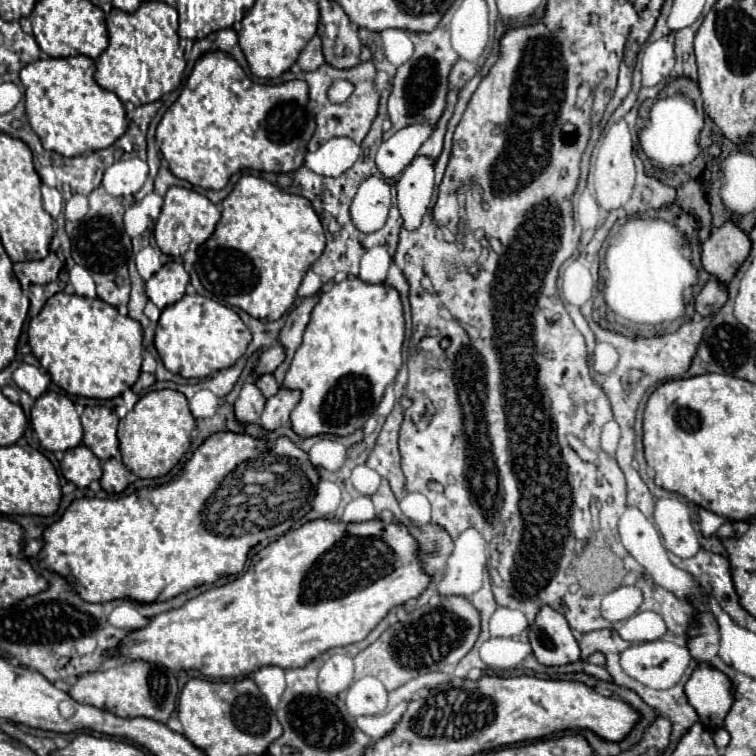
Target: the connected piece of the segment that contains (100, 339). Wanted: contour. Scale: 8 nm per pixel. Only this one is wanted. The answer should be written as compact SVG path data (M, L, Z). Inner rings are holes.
M58 292L42 308L42 312L28 324L28 344L42 368L50 374L52 382L64 392L84 398L110 400L122 396L140 376L142 366L142 326L130 316L122 316L114 306L100 298L82 298L76 294Z

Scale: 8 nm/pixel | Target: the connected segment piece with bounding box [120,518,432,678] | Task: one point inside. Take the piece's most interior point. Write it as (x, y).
(326, 584)

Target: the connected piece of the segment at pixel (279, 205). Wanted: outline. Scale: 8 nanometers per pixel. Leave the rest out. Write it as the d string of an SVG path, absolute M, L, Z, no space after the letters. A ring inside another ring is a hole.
M244 174L222 202L222 218L214 230L214 236L208 238L202 248L198 248L196 272L202 286L214 296L222 298L228 306L238 306L248 312L252 318L262 322L278 320L296 300L296 290L308 272L308 268L324 252L324 228L314 212L310 200L288 194L274 184L266 182L260 176Z

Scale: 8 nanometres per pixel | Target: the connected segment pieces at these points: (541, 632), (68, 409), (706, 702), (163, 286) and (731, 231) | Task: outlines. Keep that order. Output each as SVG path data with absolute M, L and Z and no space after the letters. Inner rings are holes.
M542 606L538 612L536 622L528 630L528 640L536 660L544 666L564 666L580 660L580 648L566 618L550 606Z
M58 392L42 394L32 406L32 428L44 450L70 450L82 442L80 416L72 400Z
M698 664L684 686L688 704L696 710L702 726L714 732L724 728L724 718L734 704L732 680L714 666Z
M168 262L146 282L146 296L162 310L184 296L188 280L188 272L180 262Z
M734 220L724 222L720 228L714 228L702 244L704 270L714 274L722 284L728 284L748 258L750 244L748 234Z

